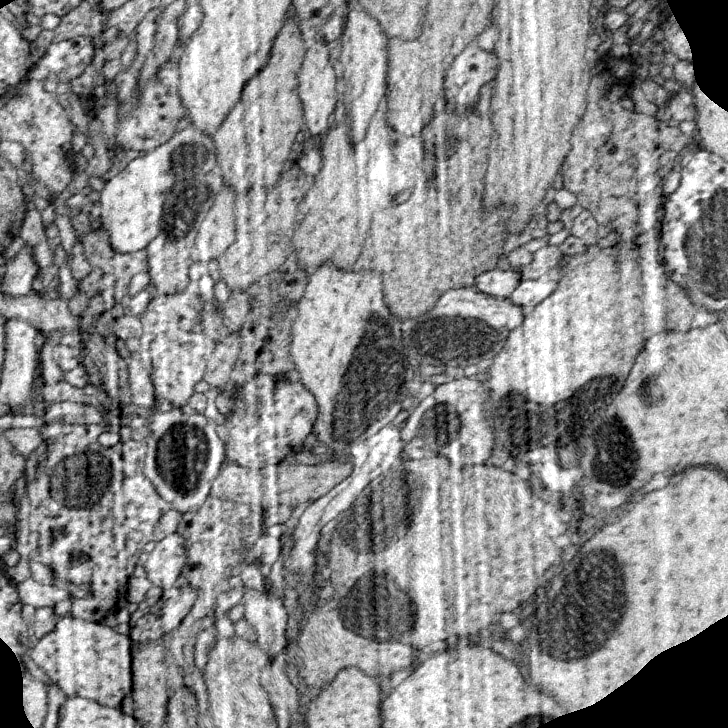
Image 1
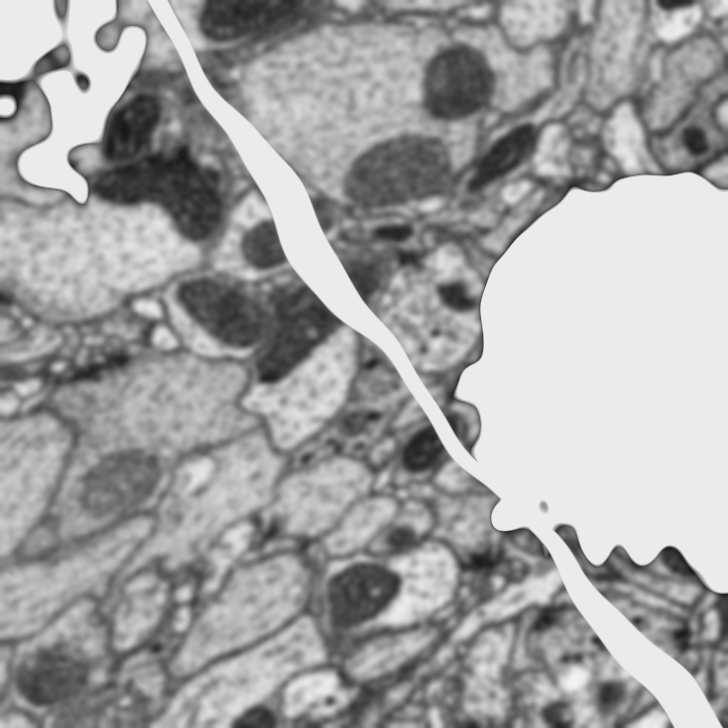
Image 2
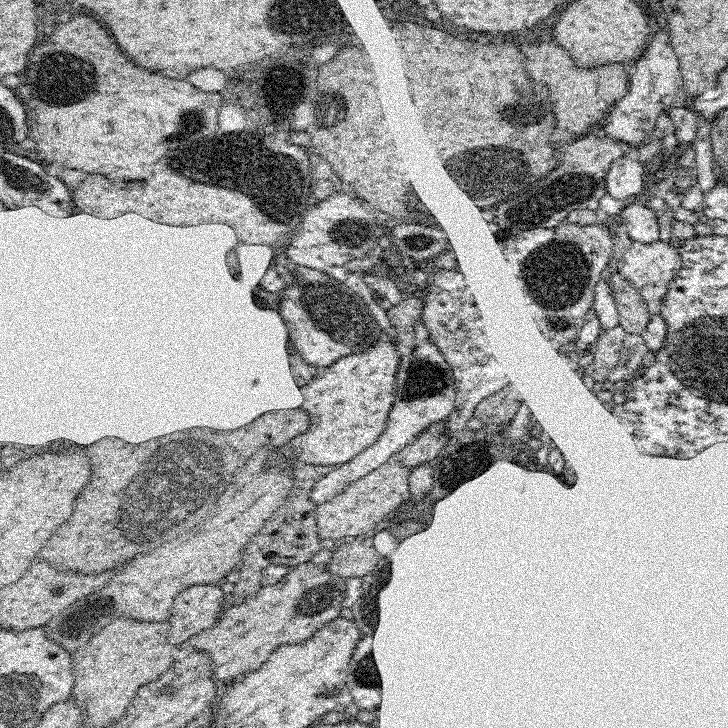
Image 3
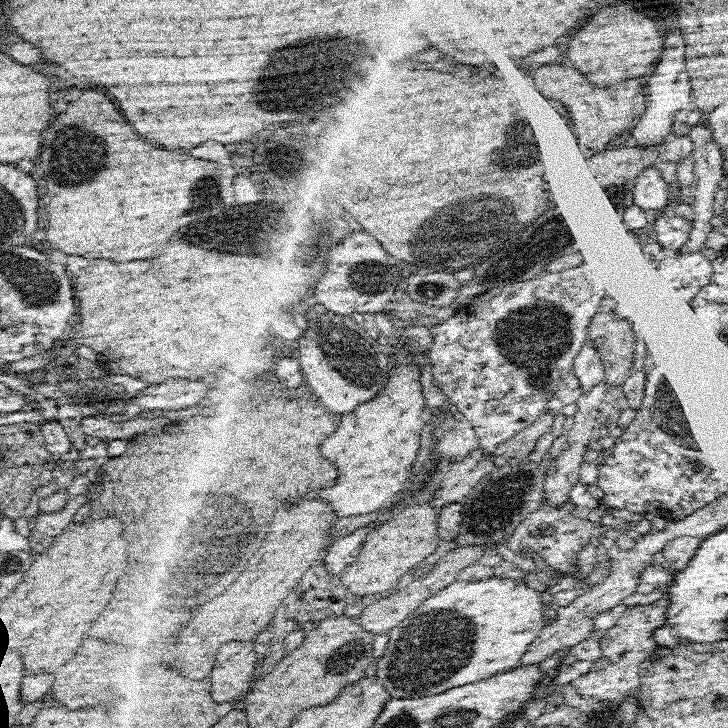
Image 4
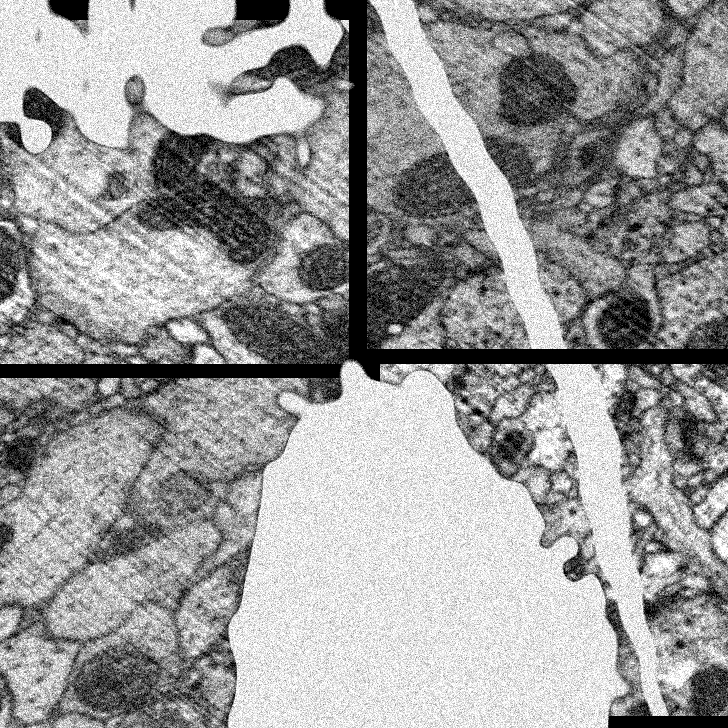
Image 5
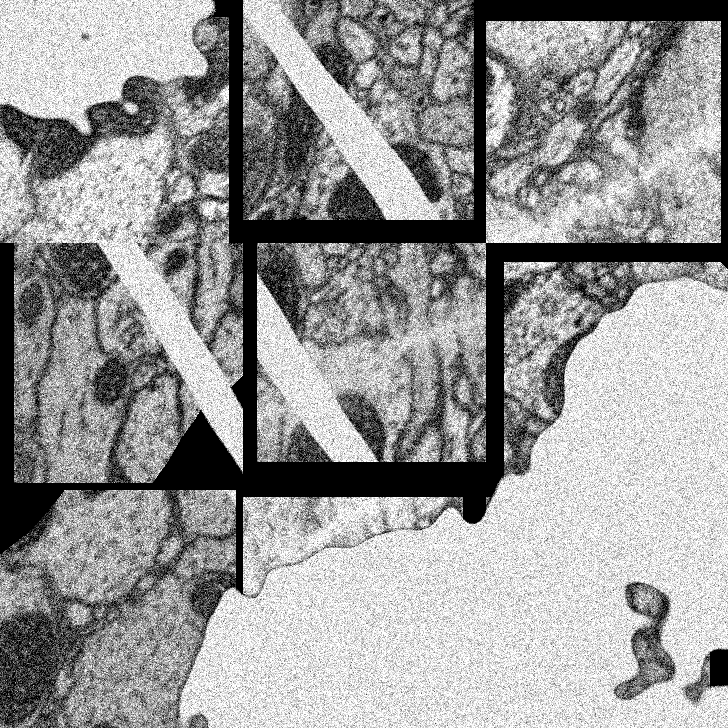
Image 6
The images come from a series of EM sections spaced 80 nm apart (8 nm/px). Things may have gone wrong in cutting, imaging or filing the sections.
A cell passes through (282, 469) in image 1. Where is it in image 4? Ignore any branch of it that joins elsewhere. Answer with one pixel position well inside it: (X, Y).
(616, 340)

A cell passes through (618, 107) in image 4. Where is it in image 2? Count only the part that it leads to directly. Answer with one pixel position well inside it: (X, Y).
(518, 77)

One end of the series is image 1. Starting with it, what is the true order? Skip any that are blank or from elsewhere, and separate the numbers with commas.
1, 5, 2, 6, 4, 3

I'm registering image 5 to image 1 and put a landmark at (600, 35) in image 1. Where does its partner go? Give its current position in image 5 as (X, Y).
(3, 497)

